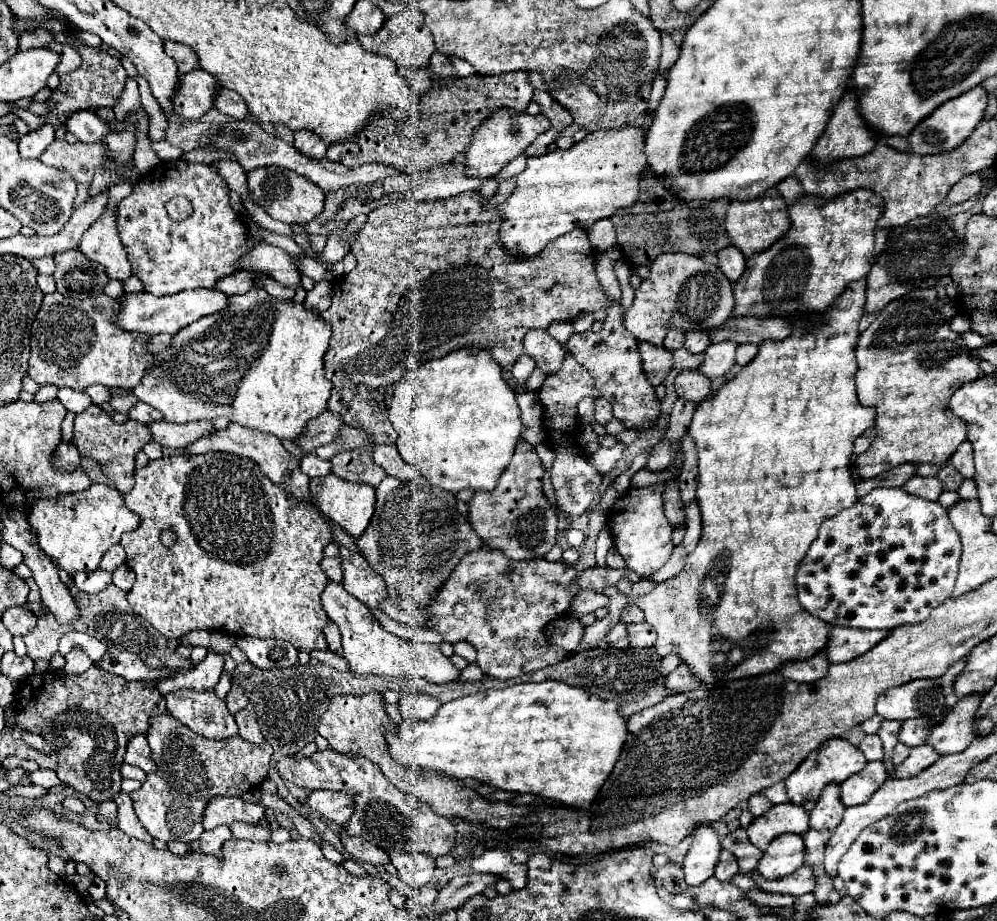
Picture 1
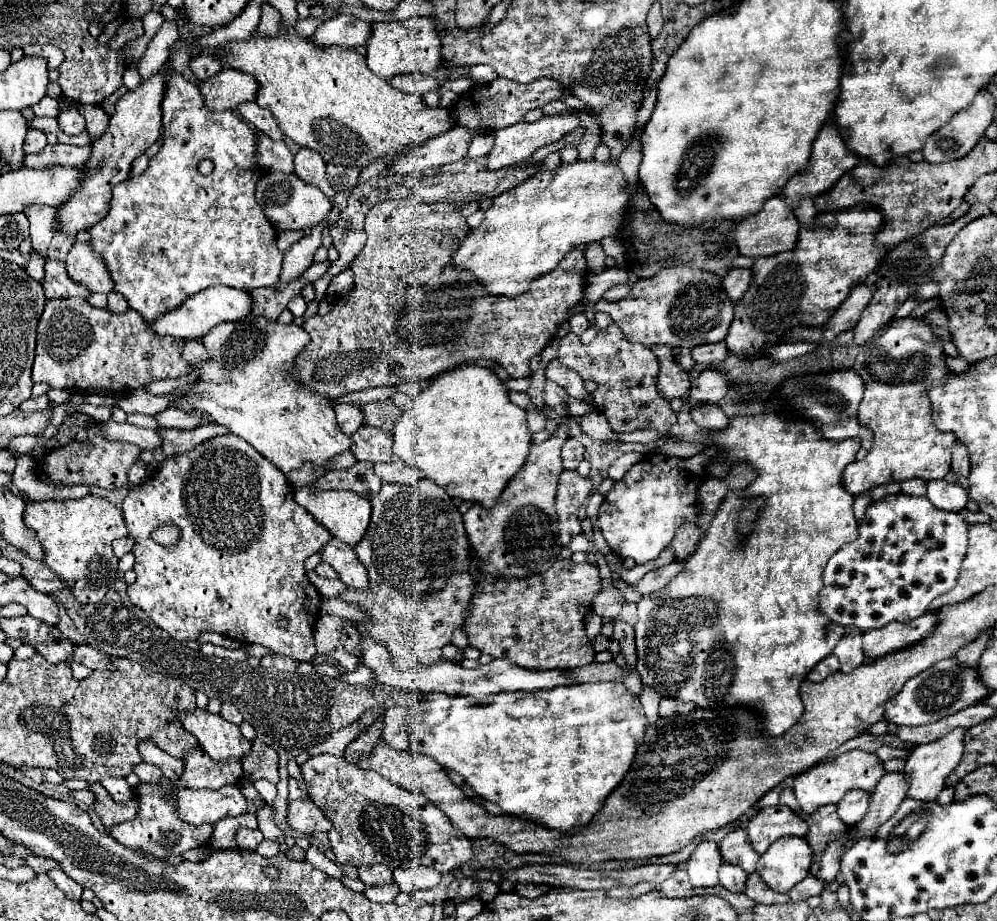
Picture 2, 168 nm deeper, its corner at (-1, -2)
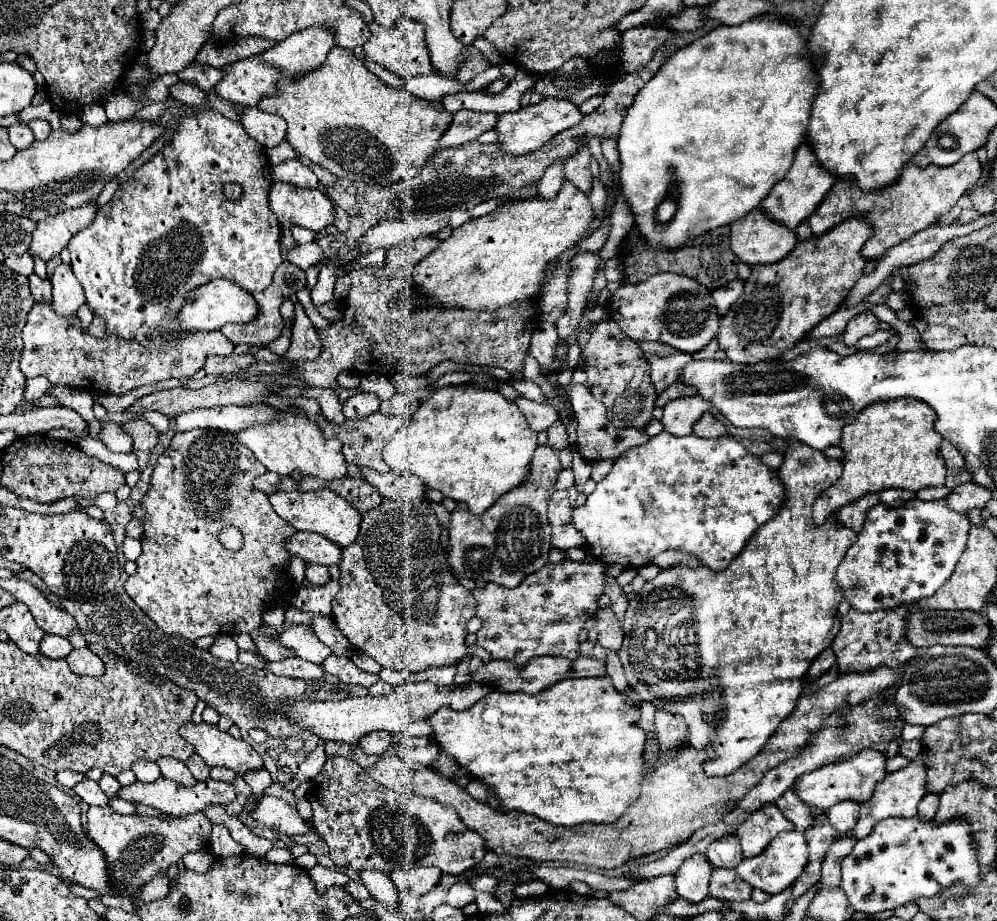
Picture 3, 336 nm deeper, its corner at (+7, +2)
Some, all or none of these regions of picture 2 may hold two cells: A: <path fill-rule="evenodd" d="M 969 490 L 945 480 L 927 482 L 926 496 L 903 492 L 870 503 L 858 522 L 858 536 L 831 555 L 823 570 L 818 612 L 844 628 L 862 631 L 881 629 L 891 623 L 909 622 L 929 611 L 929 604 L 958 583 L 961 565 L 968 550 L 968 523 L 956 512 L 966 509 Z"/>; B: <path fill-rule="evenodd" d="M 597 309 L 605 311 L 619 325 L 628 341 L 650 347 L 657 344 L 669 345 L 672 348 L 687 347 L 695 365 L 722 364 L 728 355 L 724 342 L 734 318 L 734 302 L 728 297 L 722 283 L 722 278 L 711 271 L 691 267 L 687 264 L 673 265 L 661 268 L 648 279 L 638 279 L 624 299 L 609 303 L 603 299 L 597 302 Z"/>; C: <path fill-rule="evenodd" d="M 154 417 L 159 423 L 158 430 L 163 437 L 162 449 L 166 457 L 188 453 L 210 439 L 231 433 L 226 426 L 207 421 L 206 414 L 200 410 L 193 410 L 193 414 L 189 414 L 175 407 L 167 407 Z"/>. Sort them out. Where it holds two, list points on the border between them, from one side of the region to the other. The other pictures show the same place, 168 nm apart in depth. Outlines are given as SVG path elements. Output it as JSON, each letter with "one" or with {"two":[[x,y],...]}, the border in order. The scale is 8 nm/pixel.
{"A":{"two":[[925,496],[939,508],[955,512]]},"B":{"two":[[723,341],[696,344],[690,349]]},"C":{"two":[[207,421],[192,428],[159,428]]}}

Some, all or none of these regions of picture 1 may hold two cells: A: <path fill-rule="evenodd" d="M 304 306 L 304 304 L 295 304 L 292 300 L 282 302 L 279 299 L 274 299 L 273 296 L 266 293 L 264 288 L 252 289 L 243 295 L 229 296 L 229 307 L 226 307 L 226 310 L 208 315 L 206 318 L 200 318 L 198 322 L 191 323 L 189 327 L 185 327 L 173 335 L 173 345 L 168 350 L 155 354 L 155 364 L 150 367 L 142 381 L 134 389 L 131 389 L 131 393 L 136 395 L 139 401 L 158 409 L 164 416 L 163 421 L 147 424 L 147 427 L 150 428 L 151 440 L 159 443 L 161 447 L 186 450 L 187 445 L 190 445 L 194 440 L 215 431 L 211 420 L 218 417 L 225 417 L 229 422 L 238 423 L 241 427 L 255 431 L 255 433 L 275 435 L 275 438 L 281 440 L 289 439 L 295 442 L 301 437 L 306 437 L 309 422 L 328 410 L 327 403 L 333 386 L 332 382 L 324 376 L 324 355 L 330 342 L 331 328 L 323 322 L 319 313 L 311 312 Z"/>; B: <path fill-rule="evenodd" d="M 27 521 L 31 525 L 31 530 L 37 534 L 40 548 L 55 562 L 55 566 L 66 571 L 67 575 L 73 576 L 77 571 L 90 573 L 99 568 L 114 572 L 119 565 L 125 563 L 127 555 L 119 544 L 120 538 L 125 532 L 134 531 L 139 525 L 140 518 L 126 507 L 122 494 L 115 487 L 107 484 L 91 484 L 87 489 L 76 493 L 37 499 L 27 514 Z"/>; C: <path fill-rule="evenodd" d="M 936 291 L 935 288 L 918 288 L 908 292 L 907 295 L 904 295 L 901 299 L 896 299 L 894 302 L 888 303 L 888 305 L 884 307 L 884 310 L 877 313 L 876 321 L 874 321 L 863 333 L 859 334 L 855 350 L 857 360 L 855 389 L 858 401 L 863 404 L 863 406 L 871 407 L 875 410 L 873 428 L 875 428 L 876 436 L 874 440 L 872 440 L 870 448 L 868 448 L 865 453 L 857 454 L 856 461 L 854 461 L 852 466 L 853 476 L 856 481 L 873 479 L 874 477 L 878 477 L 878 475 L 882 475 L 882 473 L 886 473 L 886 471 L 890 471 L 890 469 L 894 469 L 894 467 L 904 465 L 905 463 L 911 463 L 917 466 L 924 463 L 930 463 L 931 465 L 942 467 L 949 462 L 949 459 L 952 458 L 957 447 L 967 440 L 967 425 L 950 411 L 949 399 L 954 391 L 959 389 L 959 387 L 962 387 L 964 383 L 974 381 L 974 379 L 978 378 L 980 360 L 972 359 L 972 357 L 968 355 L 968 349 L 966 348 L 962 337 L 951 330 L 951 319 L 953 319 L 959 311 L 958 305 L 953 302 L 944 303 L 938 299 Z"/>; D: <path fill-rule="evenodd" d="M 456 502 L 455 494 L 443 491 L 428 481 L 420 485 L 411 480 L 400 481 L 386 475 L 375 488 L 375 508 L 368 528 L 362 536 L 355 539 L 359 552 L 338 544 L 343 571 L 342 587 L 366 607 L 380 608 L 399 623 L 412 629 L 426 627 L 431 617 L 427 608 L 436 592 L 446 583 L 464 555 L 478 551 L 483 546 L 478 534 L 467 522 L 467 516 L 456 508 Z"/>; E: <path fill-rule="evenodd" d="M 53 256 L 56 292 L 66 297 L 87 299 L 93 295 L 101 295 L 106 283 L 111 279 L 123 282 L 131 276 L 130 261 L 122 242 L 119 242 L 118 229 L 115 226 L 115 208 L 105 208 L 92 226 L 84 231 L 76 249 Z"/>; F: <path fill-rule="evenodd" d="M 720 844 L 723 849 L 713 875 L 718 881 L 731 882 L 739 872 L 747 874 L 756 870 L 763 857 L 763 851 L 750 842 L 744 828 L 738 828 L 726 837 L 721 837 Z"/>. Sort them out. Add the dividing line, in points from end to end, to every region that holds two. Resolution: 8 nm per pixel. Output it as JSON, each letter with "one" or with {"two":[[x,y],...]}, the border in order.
{"A":{"two":[[164,420],[177,423],[203,419],[210,420]]},"B":{"two":[[118,544],[114,544],[101,557],[99,567]]},"C":"one","D":{"two":[[358,552],[383,580],[386,595],[379,604],[379,607]]},"E":{"two":[[77,247],[87,258],[96,262],[110,280]]},"F":{"two":[[723,848],[736,859],[739,871]]}}

